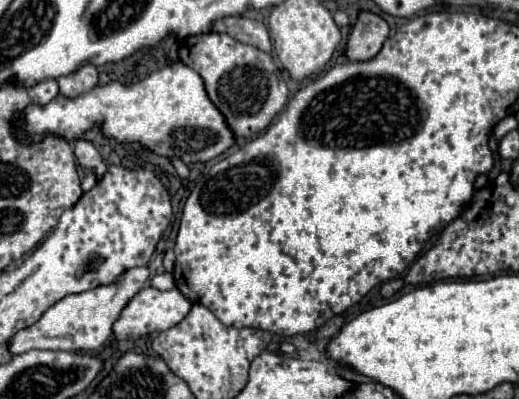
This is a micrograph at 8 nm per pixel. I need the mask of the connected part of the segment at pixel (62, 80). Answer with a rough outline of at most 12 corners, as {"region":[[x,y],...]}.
{"region":[[93,65],[59,77],[59,93],[75,99],[99,85]]}

